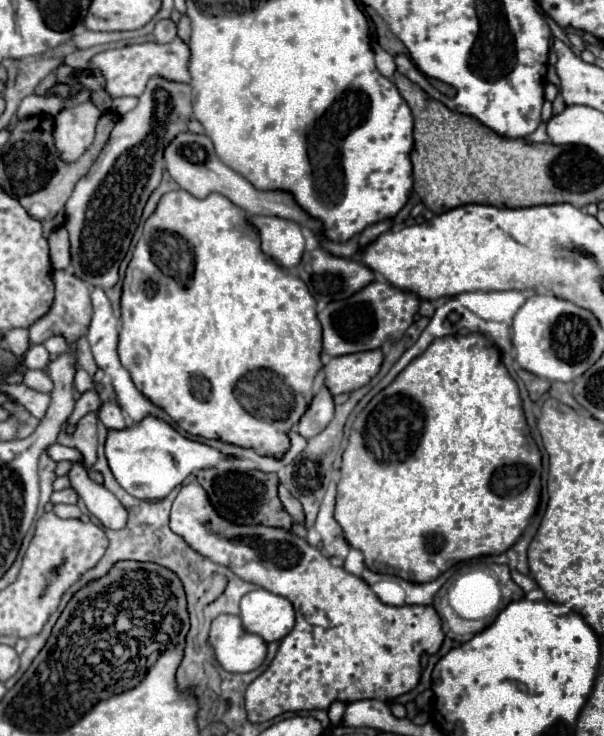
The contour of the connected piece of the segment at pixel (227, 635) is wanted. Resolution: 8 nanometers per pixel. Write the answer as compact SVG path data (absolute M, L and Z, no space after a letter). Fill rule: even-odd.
M222 614L212 622L210 646L222 668L234 672L256 670L268 652L266 642L260 636L246 632L240 616L230 614Z

